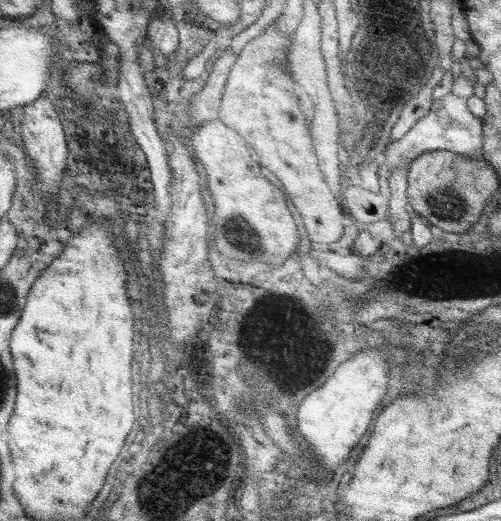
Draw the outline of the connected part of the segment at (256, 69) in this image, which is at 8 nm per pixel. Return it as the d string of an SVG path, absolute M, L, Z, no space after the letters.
M274 22L245 43L229 69L216 118L237 132L251 152L259 156L259 166L265 166L283 184L310 242L328 245L340 238L347 221L333 193L323 192L323 176L317 170L311 136L305 126L308 122L297 108L295 84L286 71L284 54L289 43L289 35L277 32Z

